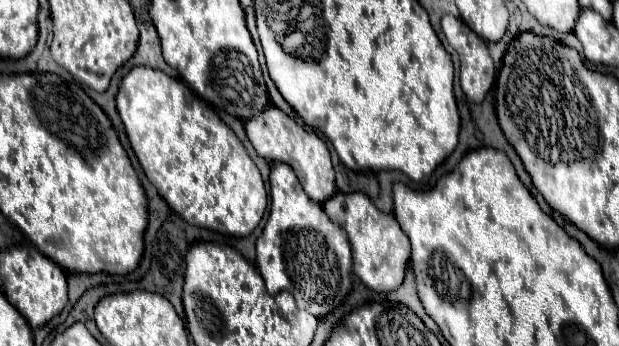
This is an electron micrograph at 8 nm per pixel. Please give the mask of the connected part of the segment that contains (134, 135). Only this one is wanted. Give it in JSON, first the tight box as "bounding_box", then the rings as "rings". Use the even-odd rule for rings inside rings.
{"bounding_box":[117,68,267,236],"rings":[[[133,68],[119,86],[117,110],[145,176],[173,212],[193,226],[231,236],[249,236],[257,228],[267,208],[267,190],[261,172],[237,140],[235,132],[187,84],[155,68]]]}

